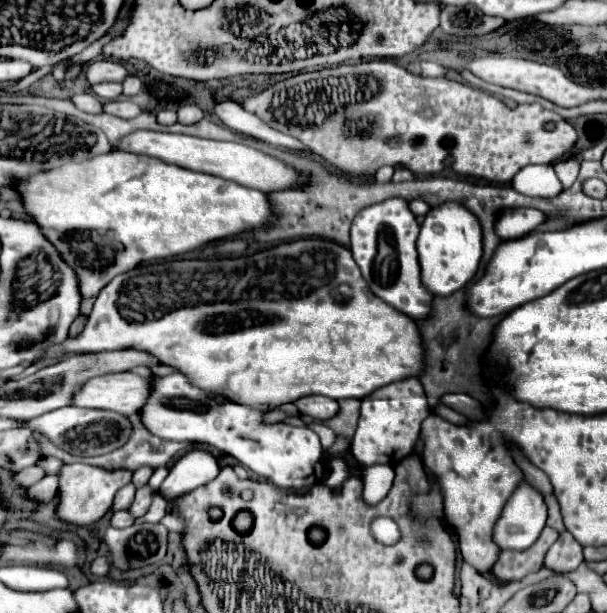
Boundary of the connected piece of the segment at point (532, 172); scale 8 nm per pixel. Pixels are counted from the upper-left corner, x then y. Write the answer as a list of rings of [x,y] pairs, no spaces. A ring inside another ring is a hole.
[[[526,166],[512,178],[510,186],[520,194],[536,198],[554,198],[564,190],[552,166]]]

